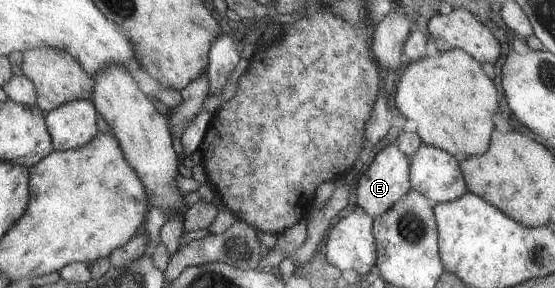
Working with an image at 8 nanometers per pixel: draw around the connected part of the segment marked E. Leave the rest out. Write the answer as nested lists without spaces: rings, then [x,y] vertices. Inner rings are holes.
[[[387,145],[381,148],[367,166],[365,172],[361,172],[355,186],[355,202],[369,216],[382,215],[389,210],[406,194],[410,188],[410,162],[411,158],[400,151],[397,145]]]

